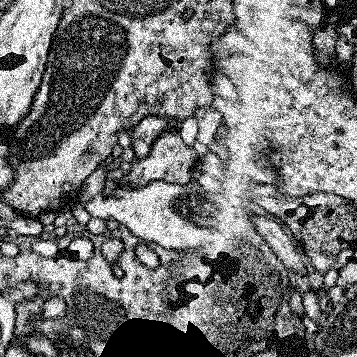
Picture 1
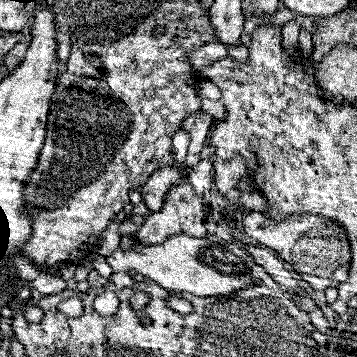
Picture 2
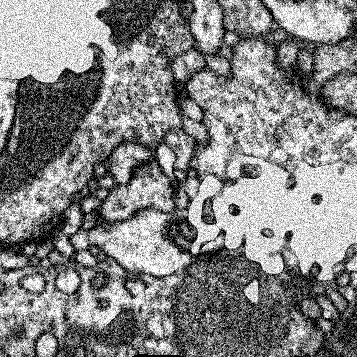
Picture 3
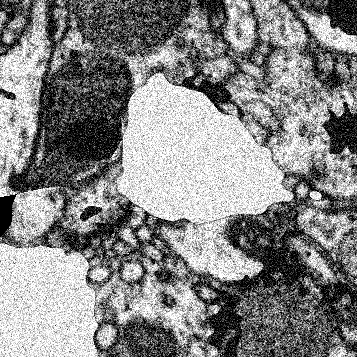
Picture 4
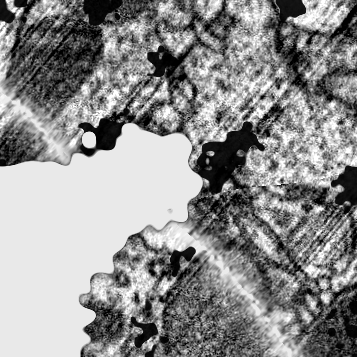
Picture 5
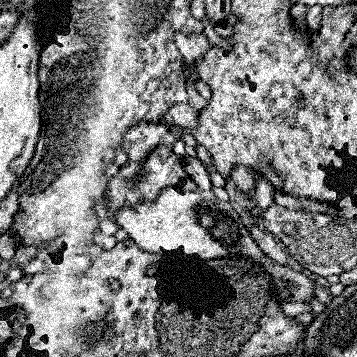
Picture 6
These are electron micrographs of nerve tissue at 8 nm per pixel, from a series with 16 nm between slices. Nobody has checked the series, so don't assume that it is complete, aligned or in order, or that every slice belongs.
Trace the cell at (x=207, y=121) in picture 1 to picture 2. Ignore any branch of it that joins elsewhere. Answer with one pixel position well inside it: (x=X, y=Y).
(x=200, y=124)

